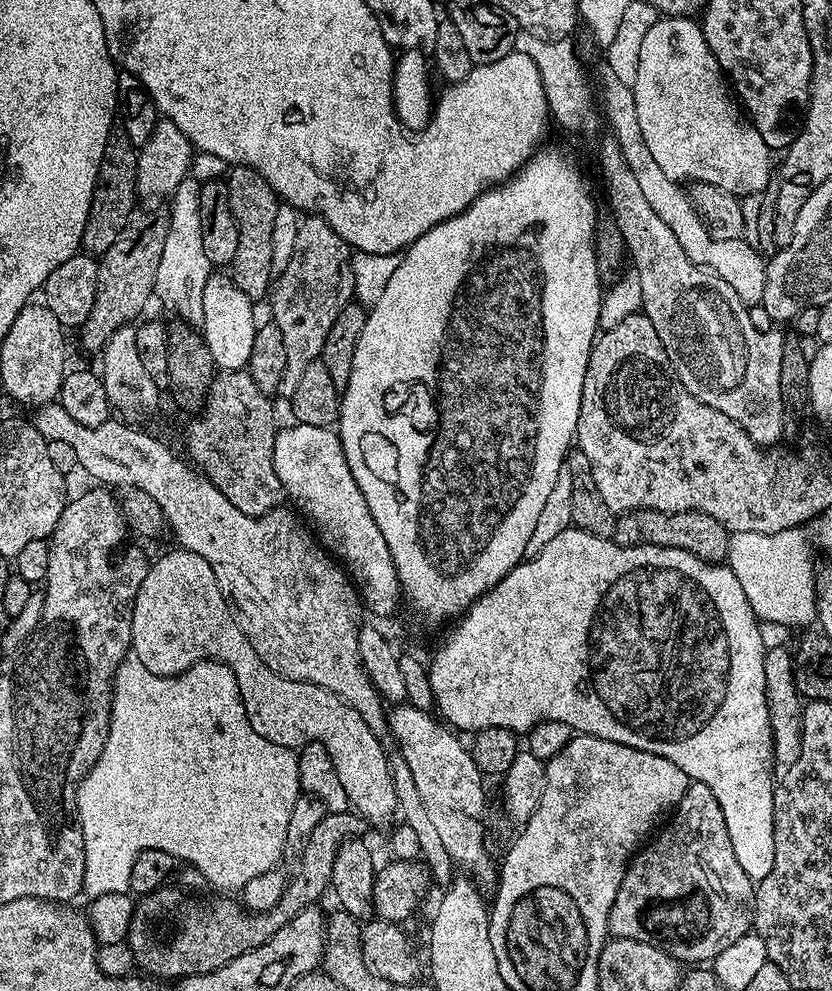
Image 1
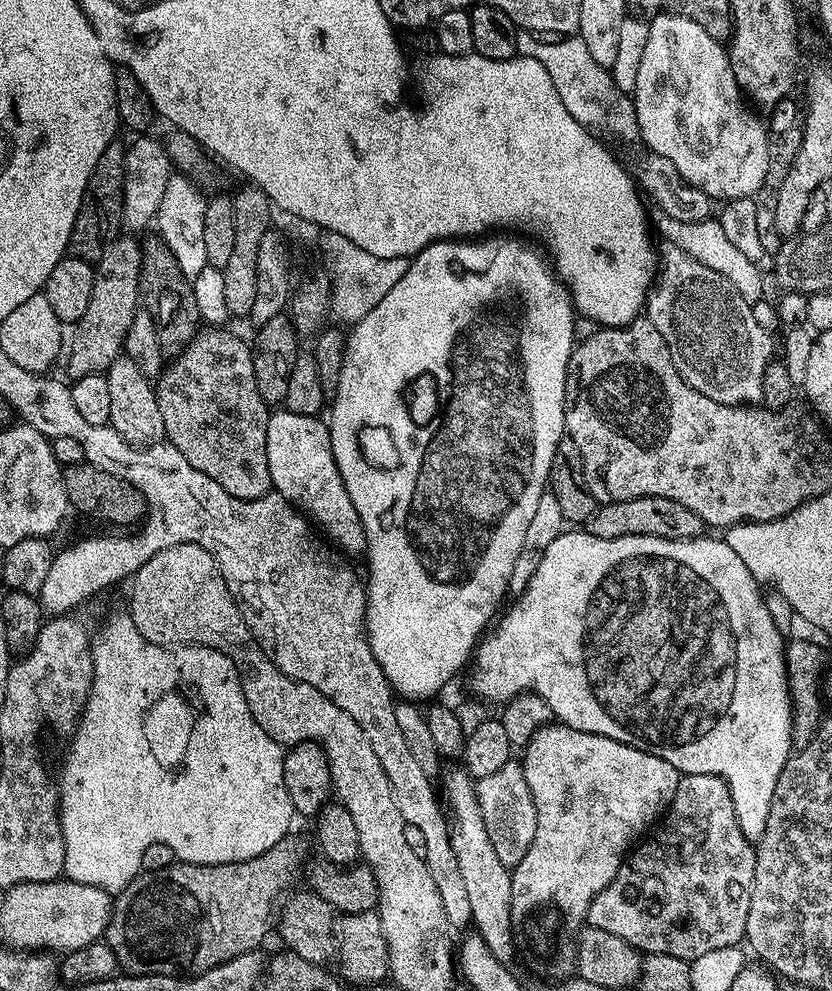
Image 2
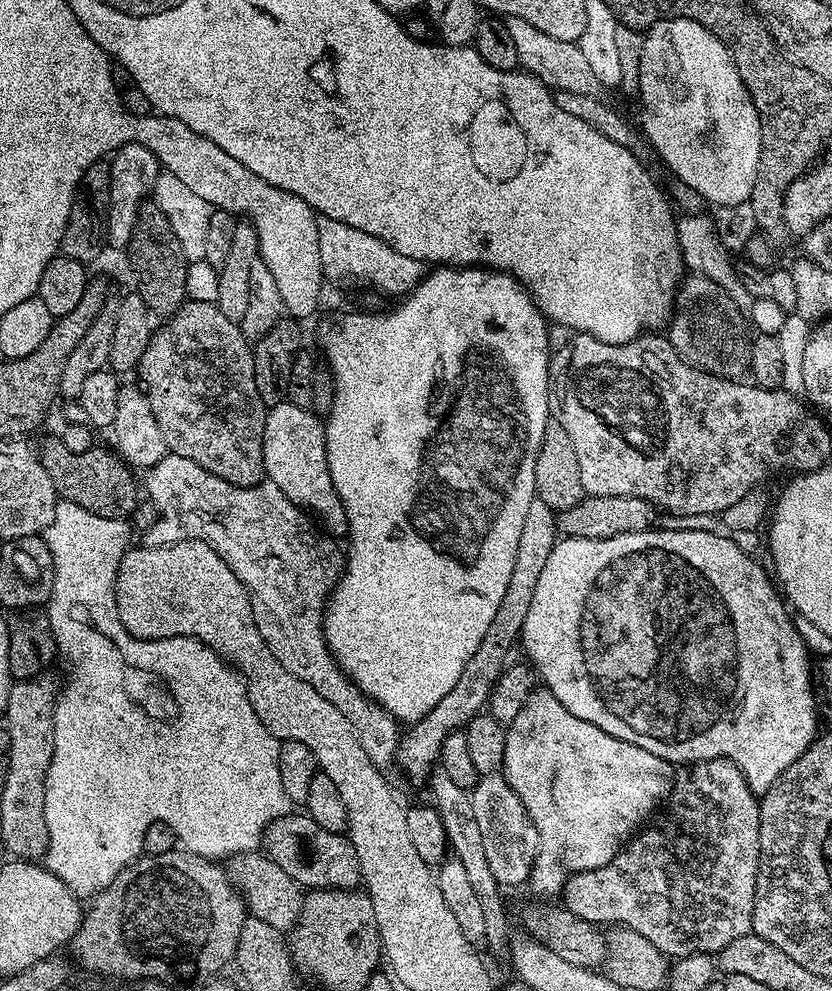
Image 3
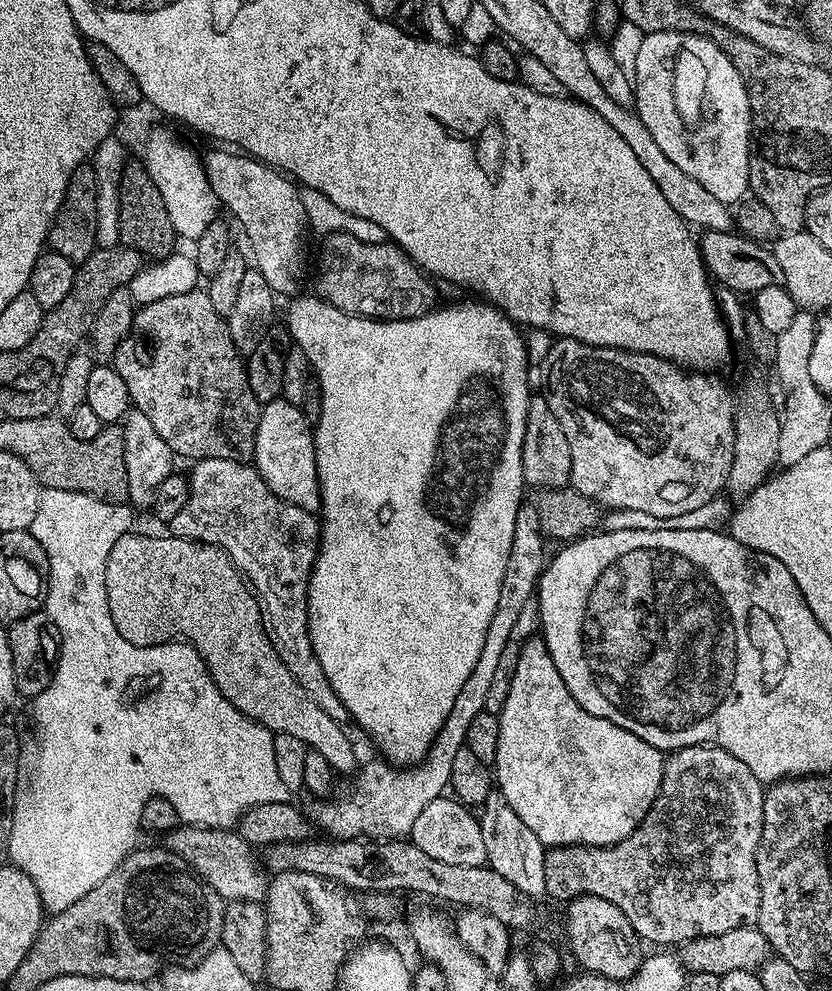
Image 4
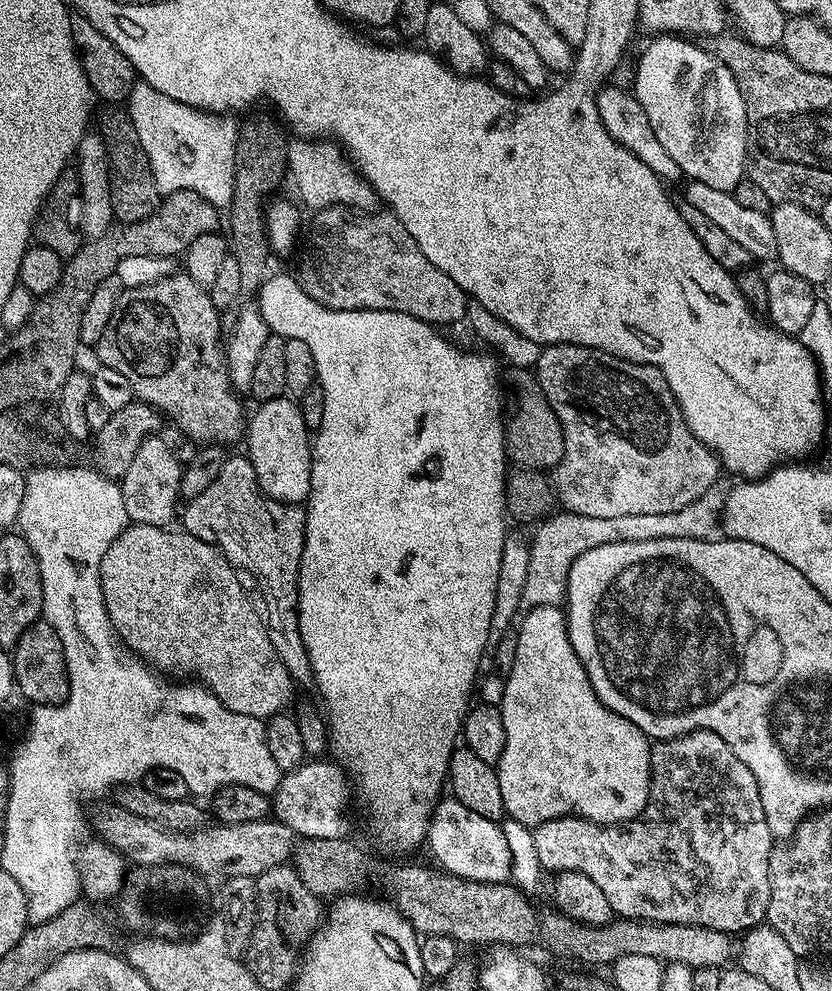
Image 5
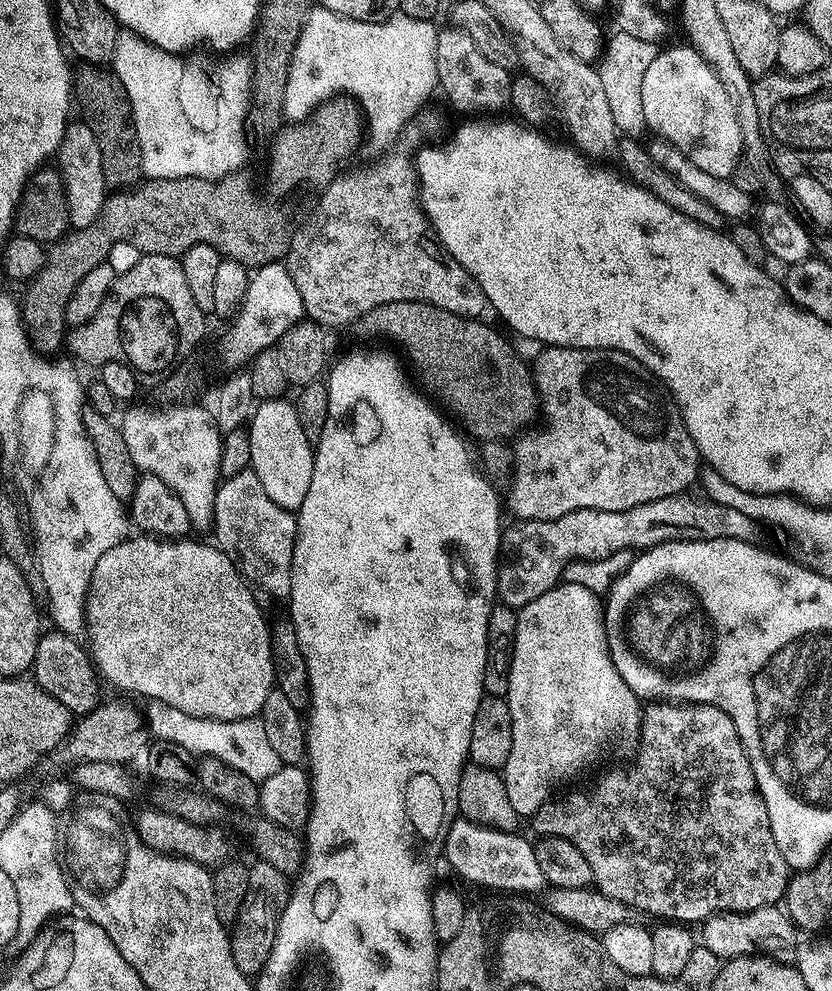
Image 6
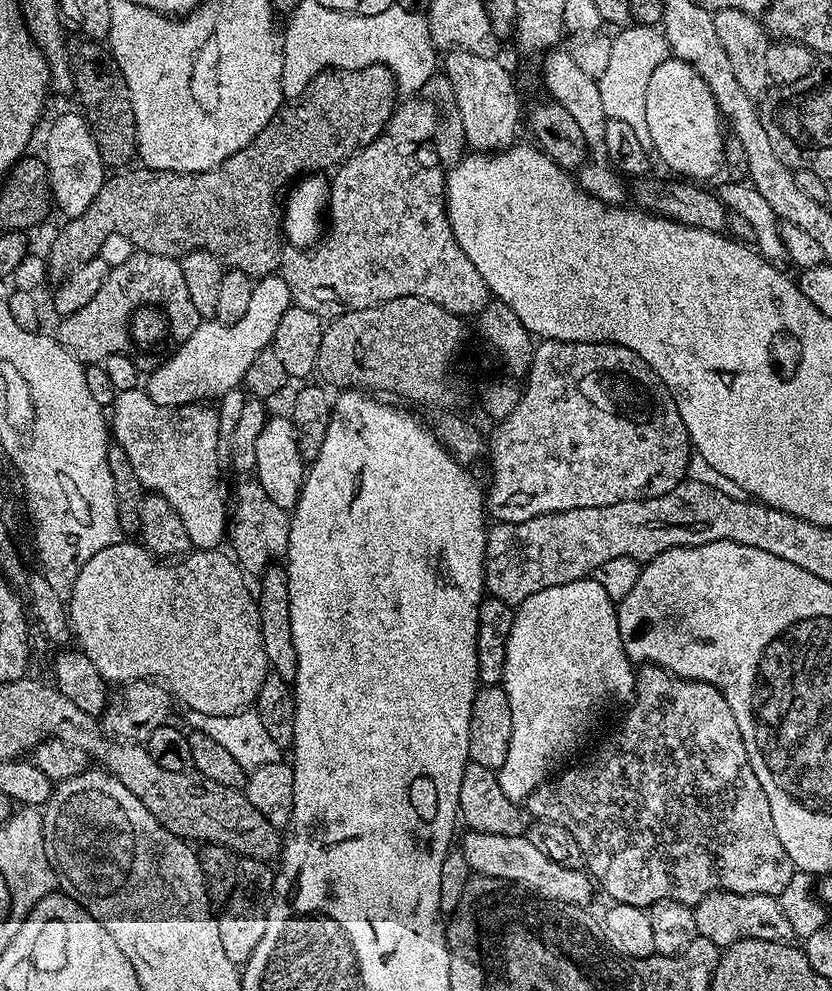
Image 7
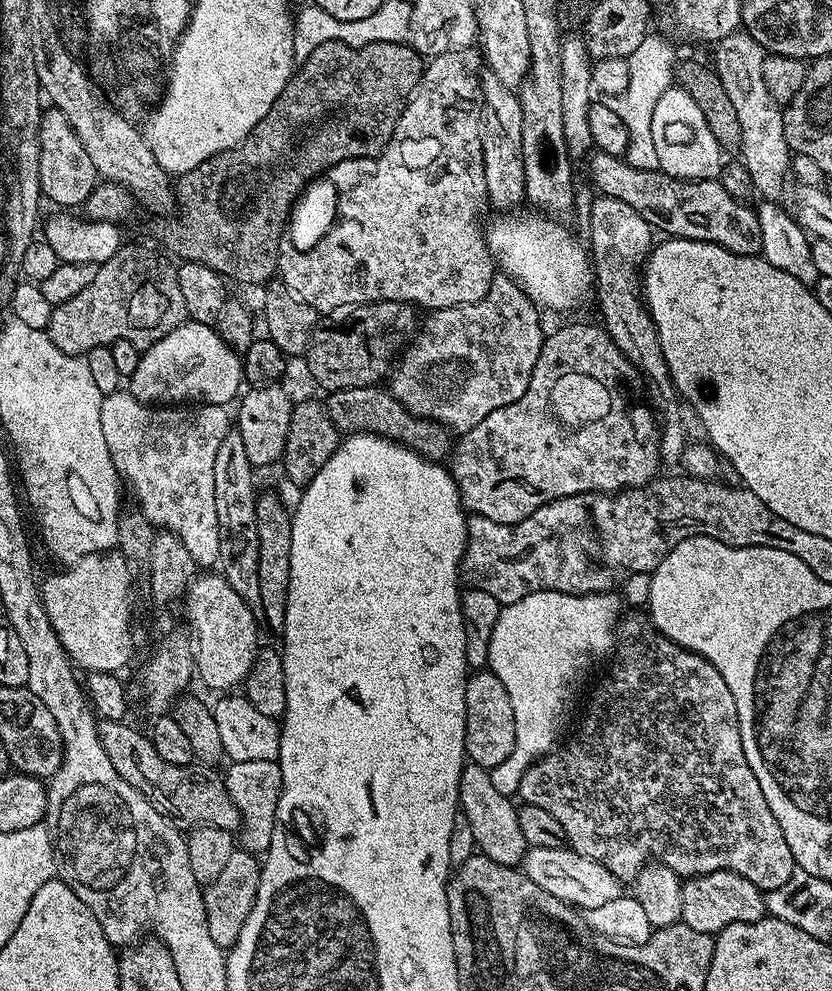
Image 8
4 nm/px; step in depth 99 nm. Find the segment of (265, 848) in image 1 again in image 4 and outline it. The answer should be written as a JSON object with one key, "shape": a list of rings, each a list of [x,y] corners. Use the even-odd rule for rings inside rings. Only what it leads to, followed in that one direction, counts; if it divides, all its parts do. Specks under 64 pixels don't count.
{"shape":[[[44,488],[40,493],[38,514],[34,514],[34,522],[30,529],[34,538],[41,543],[48,559],[47,593],[43,599],[43,607],[58,633],[58,655],[50,686],[31,701],[32,720],[36,723],[36,736],[40,739],[40,745],[36,748],[36,769],[32,772],[28,792],[19,793],[16,807],[12,809],[8,860],[33,880],[43,904],[43,911],[48,914],[66,910],[66,906],[74,906],[74,902],[78,902],[82,894],[90,894],[90,890],[94,890],[94,886],[98,886],[98,882],[102,882],[102,878],[106,878],[106,874],[114,871],[128,857],[128,853],[137,847],[136,835],[141,835],[142,832],[140,819],[143,808],[152,801],[153,797],[159,797],[170,806],[174,806],[178,820],[185,825],[232,830],[239,825],[240,817],[248,808],[270,802],[285,802],[290,796],[289,790],[278,775],[277,765],[274,762],[274,733],[265,724],[260,724],[246,714],[242,714],[242,710],[235,708],[224,697],[222,690],[218,690],[214,678],[208,673],[208,667],[204,665],[204,659],[200,657],[196,648],[183,642],[139,648],[126,642],[126,638],[118,634],[110,618],[110,606],[106,598],[106,562],[110,558],[110,550],[114,542],[118,542],[118,538],[133,531],[132,515],[134,515],[133,509],[124,502],[99,500],[97,496],[85,492]]]}

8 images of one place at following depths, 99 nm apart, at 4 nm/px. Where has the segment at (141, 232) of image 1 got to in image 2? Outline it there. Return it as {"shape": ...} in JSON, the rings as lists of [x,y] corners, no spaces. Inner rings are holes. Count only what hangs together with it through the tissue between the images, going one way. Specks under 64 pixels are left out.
{"shape":[[[124,234],[109,244],[104,257],[95,265],[96,277],[94,291],[90,294],[90,306],[86,306],[86,314],[76,321],[71,329],[72,341],[69,339],[66,344],[68,372],[73,381],[86,375],[107,373],[111,364],[122,355],[130,322],[134,322],[134,314],[141,307],[139,274],[142,258],[141,241]]]}

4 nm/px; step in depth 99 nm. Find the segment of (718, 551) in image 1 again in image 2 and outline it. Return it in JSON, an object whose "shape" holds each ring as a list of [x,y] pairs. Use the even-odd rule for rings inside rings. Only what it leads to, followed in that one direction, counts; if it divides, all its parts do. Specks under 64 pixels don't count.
{"shape":[[[643,496],[630,498],[622,502],[610,502],[597,507],[596,512],[586,521],[586,530],[596,536],[597,541],[607,542],[610,538],[651,538],[656,542],[666,540],[689,540],[695,536],[705,535],[706,525],[694,510],[674,502],[674,498]]]}

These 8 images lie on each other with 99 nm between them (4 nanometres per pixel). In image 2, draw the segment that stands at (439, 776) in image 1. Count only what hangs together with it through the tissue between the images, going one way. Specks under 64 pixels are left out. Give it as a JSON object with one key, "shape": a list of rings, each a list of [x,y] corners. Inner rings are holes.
{"shape":[[[456,766],[443,773],[440,782],[446,792],[446,806],[449,816],[451,846],[458,860],[458,868],[466,885],[466,894],[470,897],[472,924],[475,935],[483,938],[494,958],[507,961],[512,952],[512,873],[511,869],[499,861],[494,846],[482,821],[481,808],[478,806],[475,781],[463,767]]]}

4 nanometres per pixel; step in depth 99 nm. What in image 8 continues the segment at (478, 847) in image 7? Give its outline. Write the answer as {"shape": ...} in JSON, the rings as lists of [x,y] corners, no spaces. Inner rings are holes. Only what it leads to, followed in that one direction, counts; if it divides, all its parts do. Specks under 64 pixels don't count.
{"shape":[[[567,846],[562,848],[529,847],[522,861],[522,871],[534,882],[538,882],[538,886],[542,886],[546,894],[554,894],[554,898],[580,910],[601,908],[606,906],[606,902],[614,902],[614,898],[622,894],[622,882],[617,876],[610,874],[606,866],[578,855]]]}

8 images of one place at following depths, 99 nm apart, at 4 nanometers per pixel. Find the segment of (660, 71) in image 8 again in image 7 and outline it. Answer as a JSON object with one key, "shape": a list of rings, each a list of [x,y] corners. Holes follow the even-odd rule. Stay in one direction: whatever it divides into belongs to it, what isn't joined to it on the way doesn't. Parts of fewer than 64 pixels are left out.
{"shape":[[[631,25],[609,43],[609,65],[597,79],[602,108],[611,119],[629,123],[637,131],[643,145],[650,146],[650,132],[646,121],[646,90],[654,70],[671,55],[671,48],[663,31],[653,25]]]}

